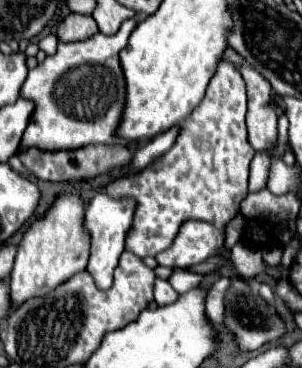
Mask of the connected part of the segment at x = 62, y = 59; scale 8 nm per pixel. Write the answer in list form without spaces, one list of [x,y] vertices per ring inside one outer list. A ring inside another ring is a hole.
[[[127,20],[117,34],[97,34],[83,42],[59,44],[53,56],[29,70],[21,86],[21,98],[35,104],[17,152],[37,148],[41,152],[75,150],[87,144],[113,144],[113,130],[121,118],[125,84],[119,66],[119,50],[127,44],[137,20]]]

